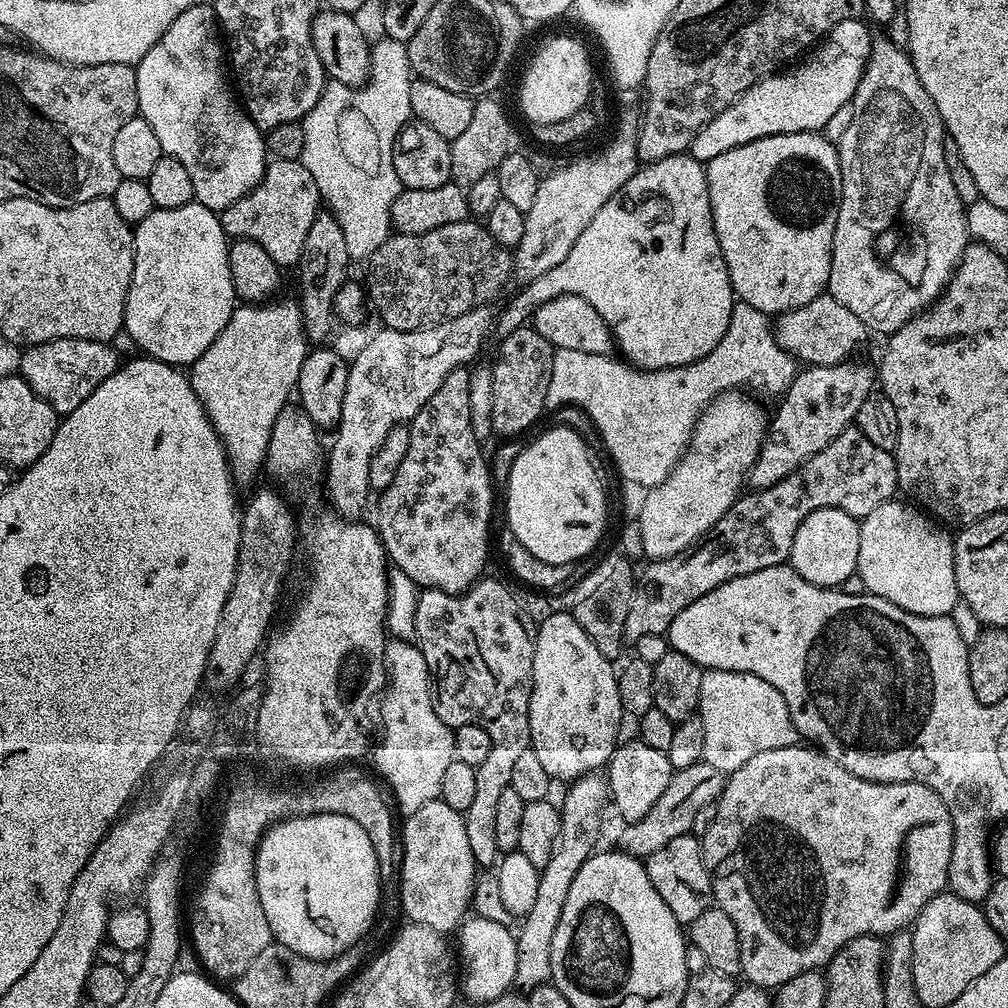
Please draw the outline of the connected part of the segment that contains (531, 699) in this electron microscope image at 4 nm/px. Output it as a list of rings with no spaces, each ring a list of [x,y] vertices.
[[[554,610],[535,629],[532,646],[532,688],[528,691],[528,743],[530,750],[538,758],[538,766],[542,766],[542,770],[546,770],[546,774],[553,781],[571,782],[579,780],[581,776],[587,776],[603,769],[621,739],[620,716],[622,717],[624,707],[618,698],[618,682],[616,681],[618,672],[615,667],[613,669],[612,667],[614,667],[613,661],[608,660],[602,654],[598,654],[598,648],[594,646],[594,642],[590,642],[590,638],[586,638],[586,630],[582,630],[582,626],[578,626],[578,622],[573,618],[571,611],[564,610],[564,612],[560,612],[560,610]]]

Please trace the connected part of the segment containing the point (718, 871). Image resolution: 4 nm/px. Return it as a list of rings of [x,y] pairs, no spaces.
[[[799,743],[792,744],[789,748],[779,748],[778,750],[762,750],[762,754],[754,754],[754,758],[750,758],[750,762],[743,763],[738,766],[738,770],[734,770],[724,781],[724,789],[720,795],[720,799],[716,801],[715,806],[717,813],[709,829],[706,830],[704,836],[700,840],[700,850],[704,855],[704,865],[710,876],[712,883],[712,898],[715,907],[726,910],[726,914],[730,914],[730,922],[734,922],[734,926],[738,930],[738,946],[740,947],[740,976],[743,977],[751,987],[762,988],[765,990],[776,990],[781,984],[787,982],[788,979],[794,978],[795,975],[802,974],[803,971],[812,969],[823,969],[834,958],[834,954],[838,950],[842,950],[842,946],[846,946],[846,942],[850,942],[859,936],[878,936],[887,938],[894,932],[907,929],[909,925],[915,921],[920,915],[921,910],[926,906],[926,902],[930,902],[934,897],[940,895],[941,892],[948,888],[948,871],[950,870],[950,854],[952,853],[952,819],[950,818],[950,810],[946,810],[946,802],[942,802],[942,798],[938,798],[938,794],[934,794],[934,790],[930,790],[930,786],[919,784],[918,782],[894,782],[893,784],[879,784],[878,782],[870,782],[858,778],[854,774],[850,774],[850,770],[846,770],[842,766],[838,766],[838,762],[834,762],[834,758],[827,756],[825,752],[821,752],[812,746],[803,746],[800,748]]]

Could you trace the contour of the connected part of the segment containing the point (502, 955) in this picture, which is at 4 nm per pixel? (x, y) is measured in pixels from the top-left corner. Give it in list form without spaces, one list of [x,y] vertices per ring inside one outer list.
[[[475,914],[469,915],[467,919],[459,925],[460,932],[460,952],[458,948],[458,960],[464,963],[464,972],[459,977],[458,984],[462,989],[462,996],[468,1000],[473,1000],[473,1005],[479,1006],[482,1002],[493,1000],[499,996],[505,995],[506,988],[500,984],[511,983],[512,977],[515,975],[515,937],[513,929],[508,929],[507,923],[491,920],[485,916]]]

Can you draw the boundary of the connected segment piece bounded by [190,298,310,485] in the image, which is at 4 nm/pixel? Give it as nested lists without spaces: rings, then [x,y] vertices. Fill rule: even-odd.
[[[276,298],[271,302],[261,302],[258,304],[245,303],[243,306],[238,306],[233,310],[230,322],[224,327],[222,334],[218,334],[218,338],[214,338],[214,342],[210,342],[208,349],[190,365],[192,390],[198,398],[200,405],[204,407],[204,413],[208,415],[208,420],[212,423],[212,429],[220,435],[220,441],[224,444],[224,452],[228,456],[228,468],[232,471],[232,479],[237,485],[250,483],[256,476],[256,468],[258,470],[264,468],[264,459],[268,457],[270,430],[274,430],[274,418],[278,418],[278,414],[289,403],[288,395],[290,397],[293,395],[296,383],[298,382],[298,374],[302,370],[302,362],[308,357],[310,351],[310,344],[305,339],[299,303],[295,299],[280,299]]]

